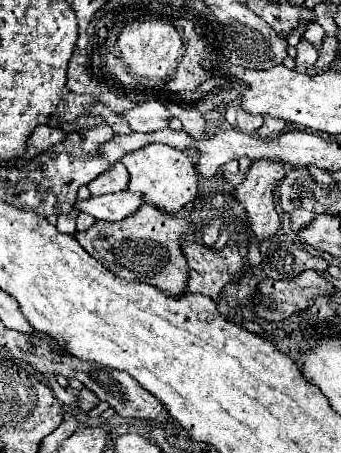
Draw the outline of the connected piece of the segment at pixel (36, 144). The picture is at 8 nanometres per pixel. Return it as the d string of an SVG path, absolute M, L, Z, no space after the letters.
M49 125L35 127L33 135L29 137L29 147L25 149L25 161L37 157L43 151L49 151L53 145L61 143L65 137L67 137L65 131L59 127L49 127Z

